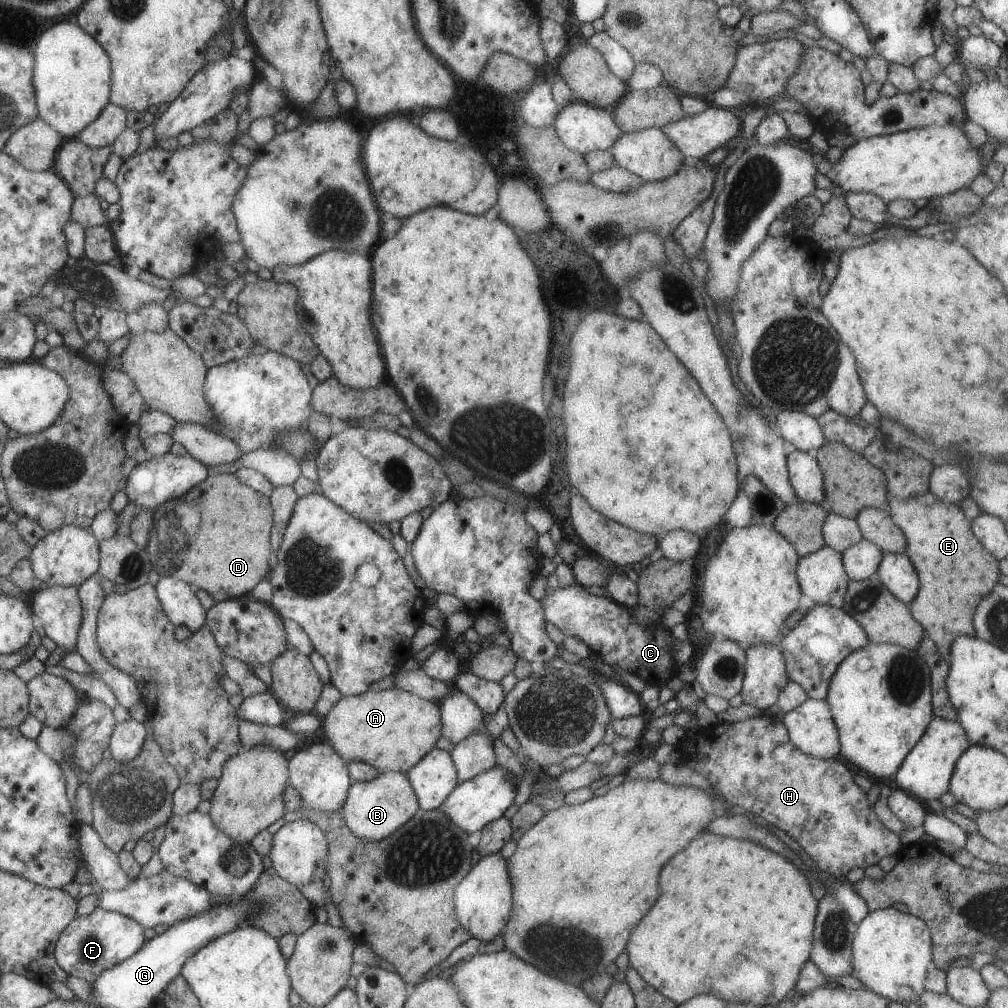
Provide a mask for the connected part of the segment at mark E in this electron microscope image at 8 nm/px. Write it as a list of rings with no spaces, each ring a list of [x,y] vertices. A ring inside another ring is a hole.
[[[931,491],[911,498],[897,498],[892,494],[886,494],[886,496],[889,504],[888,512],[906,538],[905,554],[916,566],[916,570],[920,574],[920,582],[922,582],[922,588],[920,588],[918,596],[907,605],[908,609],[911,611],[912,617],[925,629],[926,636],[934,640],[941,658],[949,663],[951,660],[950,648],[956,636],[977,636],[973,626],[975,609],[980,604],[980,600],[984,596],[988,596],[994,590],[994,586],[999,584],[998,579],[1001,575],[999,562],[996,558],[992,558],[992,554],[988,554],[984,550],[984,546],[976,540],[976,536],[972,534],[970,521],[966,519],[959,505],[943,502],[934,496]],[[934,596],[954,596],[954,598],[958,598],[956,600],[958,610],[952,610],[952,614],[941,616],[940,612],[934,608]]]

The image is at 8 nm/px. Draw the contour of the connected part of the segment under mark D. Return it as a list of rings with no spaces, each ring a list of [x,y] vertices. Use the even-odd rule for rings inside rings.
[[[234,473],[211,474],[199,486],[202,509],[198,502],[186,504],[182,500],[168,500],[153,512],[154,523],[146,549],[150,562],[160,577],[172,576],[195,590],[204,590],[216,603],[240,598],[252,592],[260,580],[269,577],[271,501],[245,486]],[[202,512],[210,514],[204,514],[204,522],[200,524]]]

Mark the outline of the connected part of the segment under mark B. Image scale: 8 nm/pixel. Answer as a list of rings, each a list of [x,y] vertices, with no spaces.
[[[381,771],[372,781],[353,781],[350,784],[348,797],[341,812],[346,825],[355,836],[371,842],[380,842],[409,822],[419,810],[420,806],[407,774]]]

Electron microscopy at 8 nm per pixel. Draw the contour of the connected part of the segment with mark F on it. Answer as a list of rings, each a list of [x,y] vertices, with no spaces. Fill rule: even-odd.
[[[98,907],[89,916],[77,916],[64,928],[56,944],[55,958],[70,977],[95,983],[104,970],[110,970],[120,962],[132,958],[144,946],[144,932],[145,929],[134,918]]]

